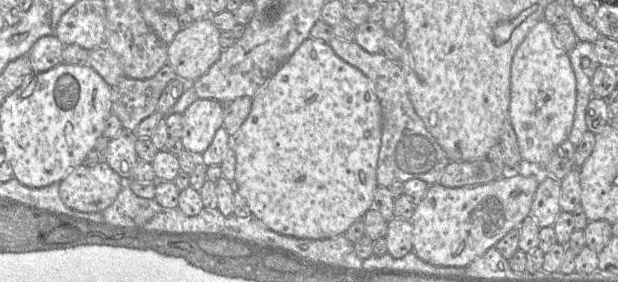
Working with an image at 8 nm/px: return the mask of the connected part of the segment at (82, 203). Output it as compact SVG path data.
M105 161L79 165L59 184L60 198L82 212L101 212L110 206L125 186L123 178Z

